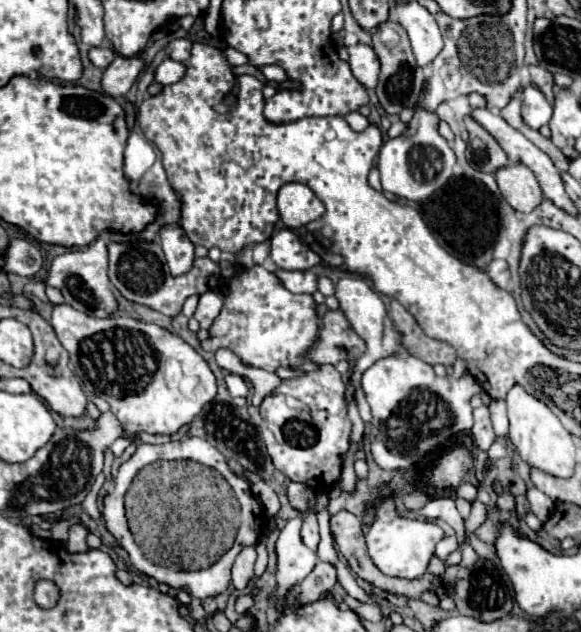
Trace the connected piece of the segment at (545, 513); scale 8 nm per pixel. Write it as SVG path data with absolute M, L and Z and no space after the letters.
M529 488L525 496L527 496L527 500L529 500L529 508L531 508L531 512L533 512L541 522L545 522L545 520L549 518L551 510L553 510L553 502L551 502L551 498L545 496L543 492L539 492L537 488Z

